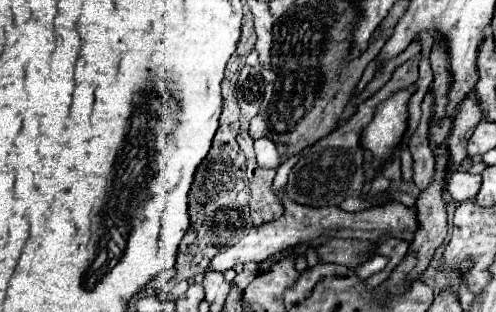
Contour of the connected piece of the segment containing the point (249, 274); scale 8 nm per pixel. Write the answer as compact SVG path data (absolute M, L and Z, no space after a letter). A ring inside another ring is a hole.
M246 262L246 264L244 264L244 270L234 278L234 282L238 282L238 288L244 290L244 288L256 278L256 274L258 274L258 264Z

